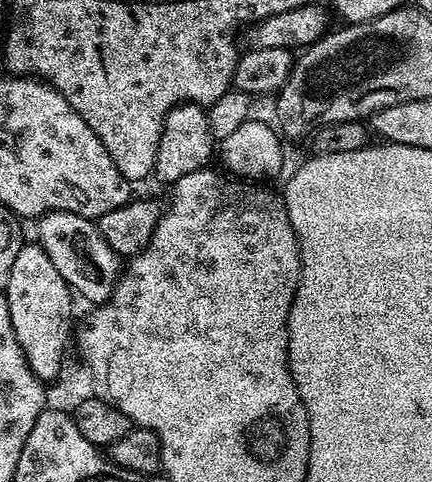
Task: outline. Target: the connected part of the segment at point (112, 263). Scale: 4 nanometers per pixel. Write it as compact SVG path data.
M47 212L36 221L36 243L51 258L55 270L63 274L70 289L78 297L90 300L90 305L96 306L105 303L117 285L117 277L123 271L122 261L117 252L107 246L107 242L97 229L96 223L88 216L71 214L70 212Z

